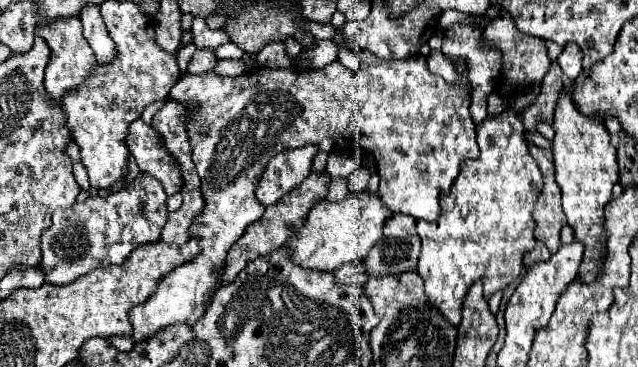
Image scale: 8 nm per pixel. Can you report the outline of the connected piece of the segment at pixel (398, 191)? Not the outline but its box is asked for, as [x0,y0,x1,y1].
[130,51,480,341]

